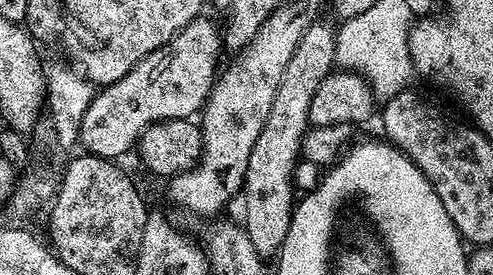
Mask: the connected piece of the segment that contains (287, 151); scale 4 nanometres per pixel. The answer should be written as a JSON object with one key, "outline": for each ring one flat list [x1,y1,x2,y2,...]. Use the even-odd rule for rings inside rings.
{"outline":[[323,23,311,24,301,42,297,42,297,50,293,50,285,74,281,74,281,86,277,86,273,110,269,110,269,118,253,146,253,154,249,154,249,166,243,175,241,224,247,229,253,250,262,258,274,257,289,234,291,213,297,200,293,178,295,167,301,160,304,137,309,131,309,105,313,102,313,94,317,94,317,86,321,86,323,79,336,67,337,32,334,27,331,29]]}

